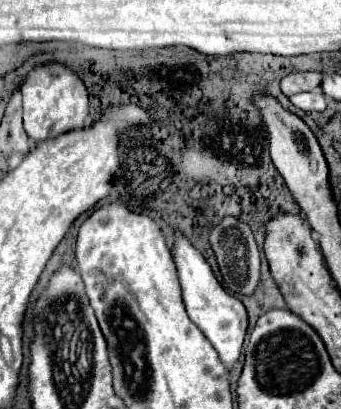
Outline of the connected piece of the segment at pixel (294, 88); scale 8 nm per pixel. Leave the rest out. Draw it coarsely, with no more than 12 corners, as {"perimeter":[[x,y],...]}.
{"perimeter":[[290,73],[282,79],[286,97],[320,87],[322,73]]}

